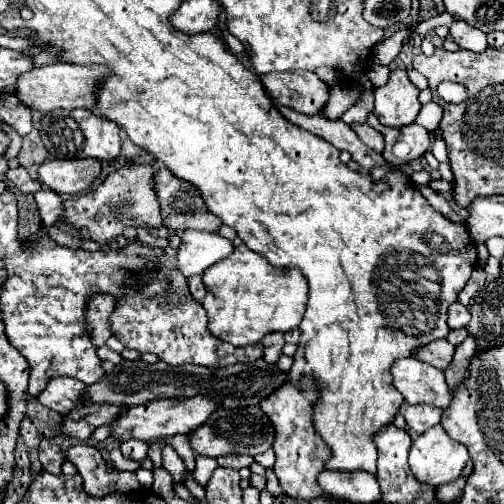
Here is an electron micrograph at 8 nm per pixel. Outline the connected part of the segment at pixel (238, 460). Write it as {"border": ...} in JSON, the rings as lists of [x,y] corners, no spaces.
{"border":[[[225,455],[225,457],[219,457],[217,463],[223,467],[231,467],[231,469],[243,469],[243,467],[249,467],[253,463],[253,457],[249,457],[249,455]]]}

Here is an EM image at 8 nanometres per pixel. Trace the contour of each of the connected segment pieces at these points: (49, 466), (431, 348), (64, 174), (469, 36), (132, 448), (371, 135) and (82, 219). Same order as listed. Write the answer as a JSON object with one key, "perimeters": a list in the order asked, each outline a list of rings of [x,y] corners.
{"perimeters":[[[[41,439],[39,461],[43,463],[45,471],[49,471],[53,475],[61,475],[61,465],[65,461],[65,455],[55,439]]],[[[439,339],[439,341],[433,341],[433,343],[417,349],[413,353],[413,357],[445,371],[453,361],[453,353],[455,353],[455,347],[451,343],[447,343],[447,339]]],[[[47,159],[39,167],[39,183],[55,193],[75,195],[93,185],[101,173],[97,159]]],[[[455,21],[451,27],[451,37],[453,41],[461,47],[461,49],[469,49],[469,51],[483,51],[487,49],[487,41],[485,41],[485,33],[479,31],[477,27],[471,27],[463,21]]],[[[129,439],[127,443],[121,443],[121,453],[127,459],[133,459],[137,463],[143,463],[147,459],[147,449],[149,445],[139,441],[139,439]]],[[[353,123],[351,129],[359,135],[359,139],[361,139],[367,147],[371,147],[371,149],[377,151],[377,153],[383,151],[383,135],[381,135],[377,129],[373,129],[373,127],[367,125],[367,123]]],[[[125,165],[107,175],[107,179],[93,191],[75,195],[63,201],[65,211],[59,215],[57,225],[83,241],[97,241],[107,245],[123,235],[125,227],[159,229],[163,223],[159,213],[159,199],[155,193],[155,165]]]]}

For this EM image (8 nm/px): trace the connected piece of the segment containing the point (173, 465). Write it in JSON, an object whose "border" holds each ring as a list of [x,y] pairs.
{"border":[[[169,445],[163,447],[163,467],[173,475],[173,481],[175,481],[175,483],[181,483],[181,481],[183,481],[185,465],[183,460],[179,459],[179,455],[175,453],[175,449],[169,447]]]}

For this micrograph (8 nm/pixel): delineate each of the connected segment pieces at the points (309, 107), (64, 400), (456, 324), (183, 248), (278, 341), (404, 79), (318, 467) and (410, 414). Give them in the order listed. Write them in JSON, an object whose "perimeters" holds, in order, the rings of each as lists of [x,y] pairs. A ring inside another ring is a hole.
{"perimeters":[[[[313,71],[267,73],[261,83],[271,99],[305,115],[319,115],[329,101],[329,85]]],[[[55,377],[47,383],[47,387],[41,391],[41,395],[37,397],[39,403],[43,403],[45,407],[61,413],[61,415],[69,415],[69,411],[77,405],[83,405],[83,391],[87,389],[87,385],[79,383],[73,377]]],[[[453,303],[451,307],[449,307],[449,327],[451,329],[459,329],[459,327],[465,327],[467,323],[469,323],[469,319],[471,319],[471,315],[469,315],[469,311],[467,311],[467,307],[463,307],[461,303]]],[[[185,231],[177,251],[177,269],[185,277],[201,275],[217,261],[227,259],[233,253],[233,243],[219,233],[207,231]]],[[[271,333],[267,335],[263,341],[263,359],[267,363],[277,363],[279,355],[281,355],[281,349],[285,345],[285,339],[283,339],[283,333]]],[[[405,69],[391,71],[389,81],[383,87],[375,89],[375,115],[377,115],[379,123],[385,125],[385,127],[403,127],[403,125],[413,123],[419,109],[421,109],[421,103],[417,101],[417,95],[419,95],[419,89],[409,81]]],[[[301,377],[299,383],[293,383],[289,379],[287,383],[283,383],[283,387],[279,387],[279,391],[275,391],[275,395],[269,395],[261,403],[261,409],[269,415],[277,435],[273,443],[273,451],[277,455],[273,471],[283,491],[289,497],[303,499],[303,501],[311,501],[315,497],[325,495],[321,487],[317,485],[317,475],[323,471],[325,461],[331,457],[331,449],[327,447],[327,443],[323,443],[323,439],[313,427],[313,407],[317,399],[319,399],[319,393],[317,393],[315,381],[311,377]]],[[[407,405],[405,407],[405,421],[411,433],[421,435],[429,427],[437,425],[441,421],[441,409],[431,407],[431,405]]]]}

